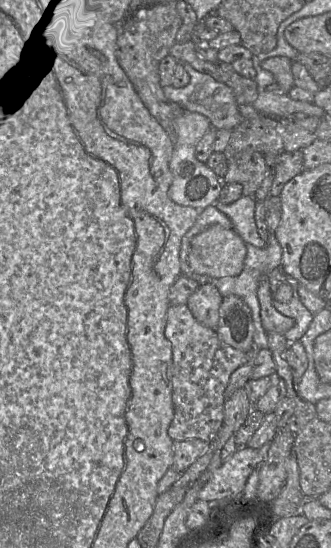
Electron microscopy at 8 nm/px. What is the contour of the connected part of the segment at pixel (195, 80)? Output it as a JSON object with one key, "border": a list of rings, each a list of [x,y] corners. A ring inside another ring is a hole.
{"border":[[[183,63],[190,80],[182,88],[163,87],[164,95],[180,105],[184,111],[207,117],[215,129],[234,129],[242,120],[233,90],[211,76],[200,73]]]}

